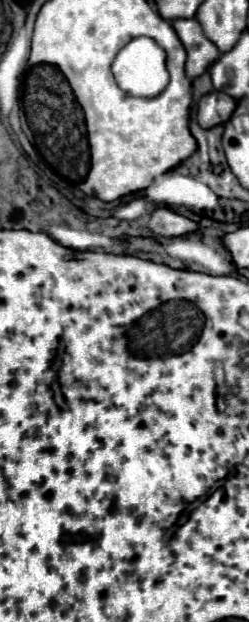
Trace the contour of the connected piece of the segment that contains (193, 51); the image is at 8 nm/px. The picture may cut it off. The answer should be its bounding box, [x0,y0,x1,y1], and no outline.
[171,19,221,79]

